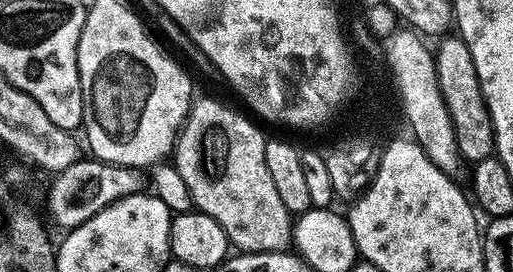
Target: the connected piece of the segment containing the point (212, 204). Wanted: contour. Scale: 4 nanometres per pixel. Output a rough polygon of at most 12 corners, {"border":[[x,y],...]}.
{"border":[[198,98],[173,163],[236,250],[282,253],[293,214],[243,113]]}

